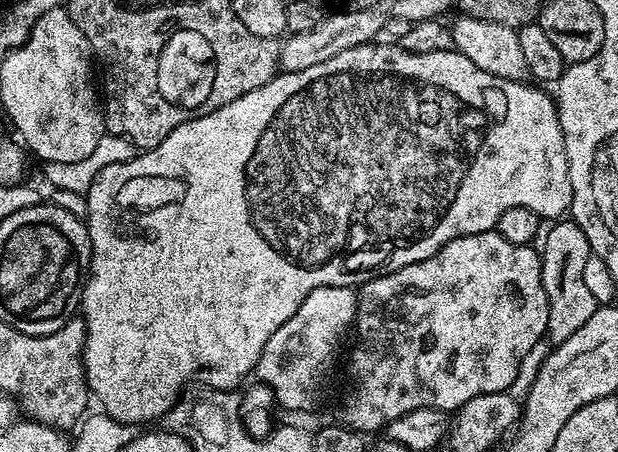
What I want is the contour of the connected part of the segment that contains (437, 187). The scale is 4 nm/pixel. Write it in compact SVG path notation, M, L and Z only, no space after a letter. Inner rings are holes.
M371 41L347 48L347 52L339 52L339 56L331 56L323 64L303 68L303 72L278 73L267 84L255 88L255 92L247 92L215 112L179 124L163 144L138 153L125 163L111 164L94 176L85 194L93 255L79 314L87 328L84 359L90 395L101 401L100 409L115 421L138 424L163 417L176 404L188 382L209 386L205 388L213 392L236 391L237 385L256 371L267 340L295 316L299 304L315 288L357 288L379 276L407 268L407 264L427 260L427 256L439 252L439 248L459 236L494 229L507 208L531 208L542 220L557 220L564 210L566 213L572 207L573 189L563 128L557 119L557 103L541 91L544 89L525 80L512 82L483 72L483 68L471 64L456 49L415 54L397 44L377 45Z

